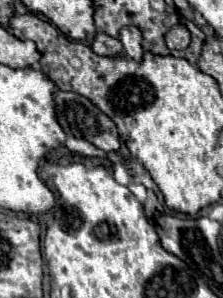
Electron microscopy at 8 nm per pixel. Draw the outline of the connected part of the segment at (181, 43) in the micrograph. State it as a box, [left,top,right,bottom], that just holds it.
[166,26,190,50]

